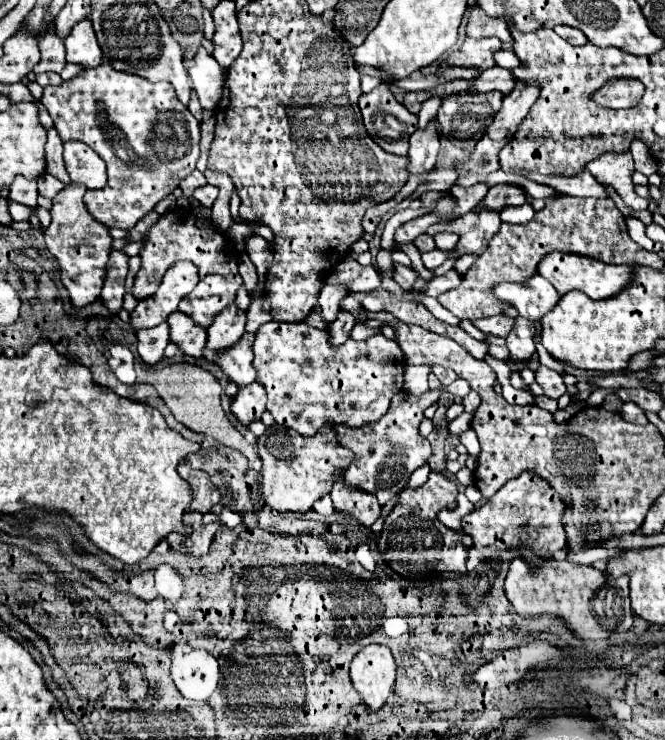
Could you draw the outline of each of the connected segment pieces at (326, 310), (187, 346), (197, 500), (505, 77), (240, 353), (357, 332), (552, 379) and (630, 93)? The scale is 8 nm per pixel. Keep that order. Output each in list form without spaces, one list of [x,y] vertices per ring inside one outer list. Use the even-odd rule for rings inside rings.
[[[324,285],[322,291],[320,291],[320,299],[318,299],[318,305],[320,305],[320,313],[322,313],[322,321],[326,325],[330,325],[338,311],[340,311],[340,301],[346,297],[346,291],[342,291],[342,287],[330,287],[330,285]]]
[[[180,311],[170,315],[168,325],[170,325],[170,341],[178,345],[184,355],[200,359],[206,345],[206,327],[194,323]]]
[[[182,463],[178,467],[178,473],[182,479],[188,481],[188,485],[194,491],[194,499],[190,503],[188,511],[198,511],[198,513],[210,513],[212,507],[220,501],[220,493],[214,487],[214,483],[210,481],[210,477],[204,471],[194,471],[190,469],[186,463]]]
[[[492,67],[486,69],[480,77],[476,77],[474,81],[474,89],[478,93],[486,93],[486,91],[500,91],[502,95],[510,95],[514,89],[514,79],[510,79],[510,71],[502,69],[502,67]]]
[[[244,335],[242,343],[234,347],[234,351],[226,351],[226,355],[218,355],[218,365],[226,373],[230,381],[234,381],[238,387],[246,387],[256,381],[256,369],[252,365],[252,335]]]
[[[356,323],[352,329],[352,333],[350,333],[350,338],[357,341],[364,341],[364,339],[376,335],[376,333],[380,333],[380,327],[366,327],[364,324]]]
[[[540,367],[536,371],[536,381],[544,389],[544,395],[550,399],[560,399],[566,393],[566,385],[562,381],[562,375],[548,369],[548,367]]]
[[[620,79],[618,83],[608,83],[598,95],[594,95],[594,101],[602,107],[622,109],[622,107],[634,107],[640,103],[644,95],[642,83],[636,79]]]

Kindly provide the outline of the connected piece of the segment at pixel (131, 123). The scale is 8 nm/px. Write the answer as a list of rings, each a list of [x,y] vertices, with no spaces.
[[[102,63],[100,67],[84,69],[74,79],[64,81],[60,87],[46,87],[40,101],[48,109],[54,127],[64,143],[82,141],[90,145],[100,155],[100,159],[104,159],[108,169],[108,183],[98,191],[86,191],[84,205],[94,221],[106,227],[120,227],[124,231],[132,229],[196,167],[196,159],[200,155],[200,123],[194,119],[188,107],[178,101],[174,87],[168,81],[150,83],[138,75],[122,75],[108,63]]]

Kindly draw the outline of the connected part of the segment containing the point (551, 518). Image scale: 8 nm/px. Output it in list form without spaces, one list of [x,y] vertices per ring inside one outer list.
[[[522,473],[520,477],[506,483],[494,497],[486,499],[484,505],[476,507],[470,515],[462,519],[464,533],[472,537],[472,547],[482,549],[516,549],[524,547],[536,559],[550,559],[554,551],[566,547],[566,535],[562,531],[562,511],[564,503],[554,495],[554,489],[538,475]]]

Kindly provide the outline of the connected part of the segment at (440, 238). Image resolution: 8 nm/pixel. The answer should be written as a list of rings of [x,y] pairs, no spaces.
[[[448,231],[436,233],[436,235],[434,235],[434,239],[436,239],[438,249],[442,249],[442,251],[452,251],[452,249],[454,249],[454,245],[458,243],[458,235],[456,235],[456,233],[448,233]]]

